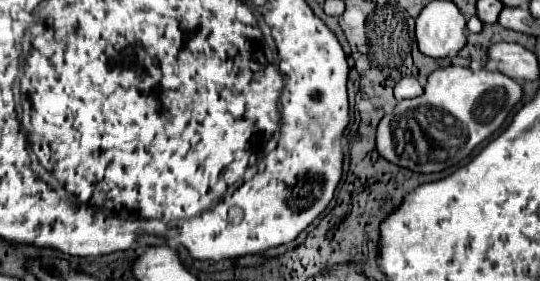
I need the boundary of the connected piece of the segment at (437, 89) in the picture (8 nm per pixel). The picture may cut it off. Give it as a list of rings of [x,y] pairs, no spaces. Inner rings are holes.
[[[454,65],[436,69],[428,75],[422,95],[400,101],[392,113],[380,119],[376,149],[386,161],[400,167],[418,173],[442,171],[466,159],[476,145],[500,129],[520,97],[522,87],[498,71]]]

